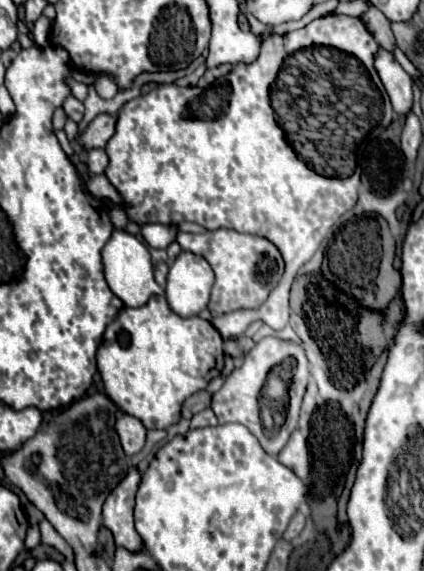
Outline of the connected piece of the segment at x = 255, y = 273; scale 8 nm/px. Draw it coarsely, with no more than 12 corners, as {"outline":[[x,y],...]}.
{"outline":[[179,233],[215,273],[209,311],[257,309],[285,267],[269,239]]}

